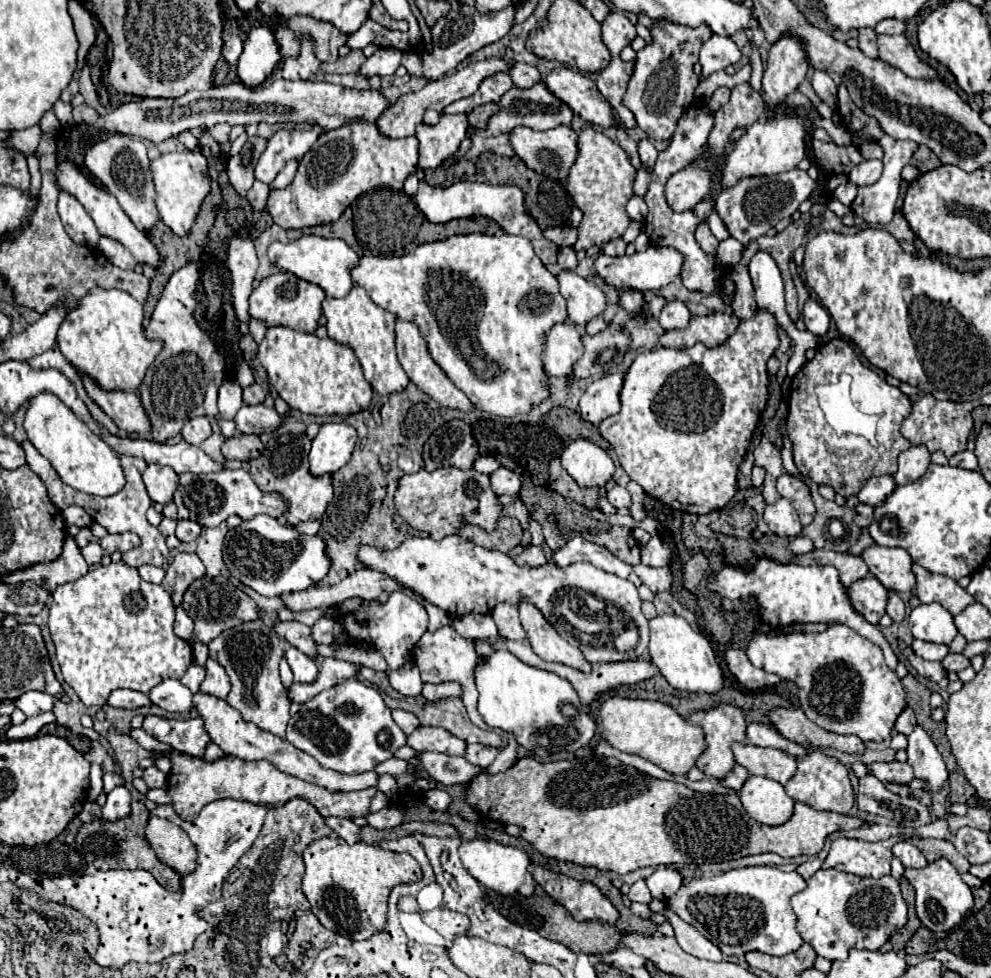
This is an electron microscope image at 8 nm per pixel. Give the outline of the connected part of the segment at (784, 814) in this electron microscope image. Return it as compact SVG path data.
M749 776L739 792L739 798L747 814L761 824L781 826L793 816L795 802L775 780L763 776Z

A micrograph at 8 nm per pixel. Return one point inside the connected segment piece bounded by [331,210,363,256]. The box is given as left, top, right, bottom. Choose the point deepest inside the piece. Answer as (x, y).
(343, 228)

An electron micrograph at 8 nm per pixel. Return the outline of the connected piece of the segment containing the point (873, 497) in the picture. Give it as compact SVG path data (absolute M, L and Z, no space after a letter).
M875 476L869 478L869 482L861 488L857 498L859 502L875 508L877 504L881 504L881 500L885 500L885 496L889 496L889 492L893 492L893 488L895 488L893 476Z

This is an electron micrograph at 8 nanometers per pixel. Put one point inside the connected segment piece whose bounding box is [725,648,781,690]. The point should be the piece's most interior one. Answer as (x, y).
(753, 679)

